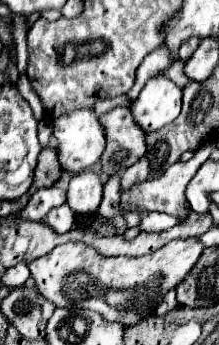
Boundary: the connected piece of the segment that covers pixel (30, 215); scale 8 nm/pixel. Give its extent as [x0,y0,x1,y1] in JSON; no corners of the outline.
[20,187,66,223]

